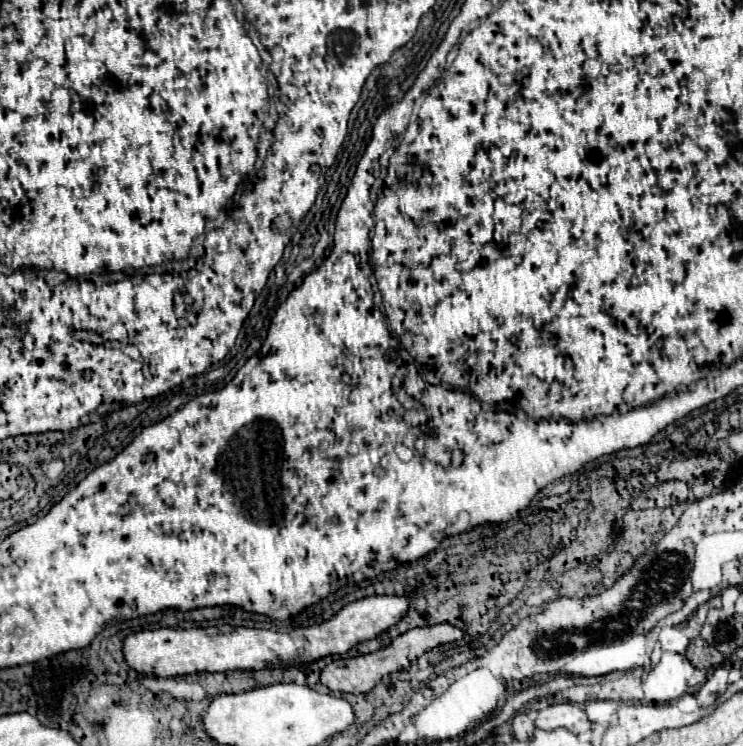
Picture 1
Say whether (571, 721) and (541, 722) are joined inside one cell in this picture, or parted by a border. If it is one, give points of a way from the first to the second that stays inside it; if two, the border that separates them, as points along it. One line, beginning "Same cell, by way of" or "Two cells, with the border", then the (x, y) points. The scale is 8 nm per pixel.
Same cell, by way of (556, 720)

